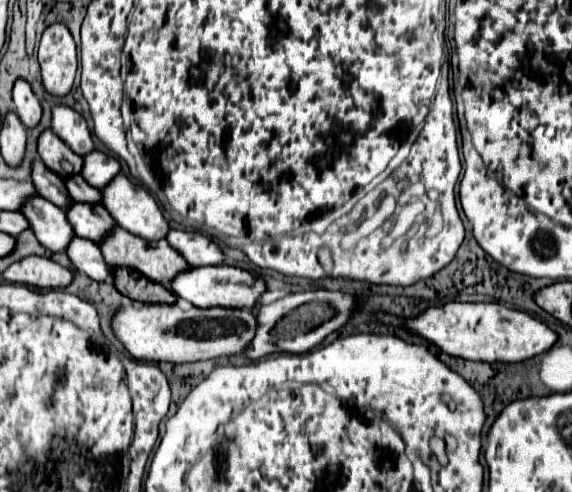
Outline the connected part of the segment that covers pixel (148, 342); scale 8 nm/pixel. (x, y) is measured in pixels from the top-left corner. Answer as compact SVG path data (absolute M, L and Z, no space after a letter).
M128 302L112 314L112 332L122 346L144 362L200 362L220 356L240 354L252 340L256 318L250 310L224 310L224 308L184 308L176 304L150 304Z

